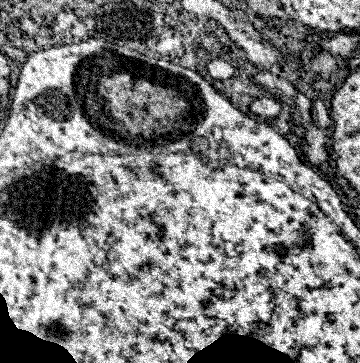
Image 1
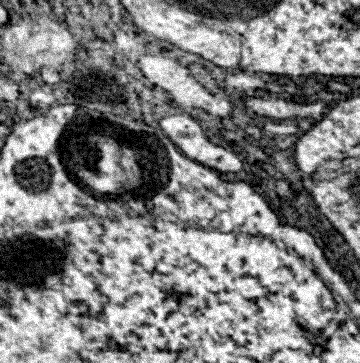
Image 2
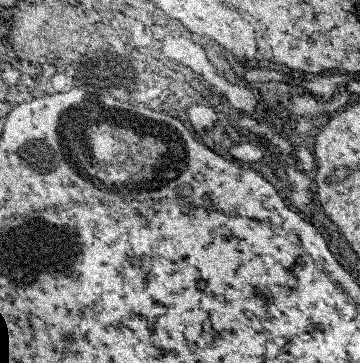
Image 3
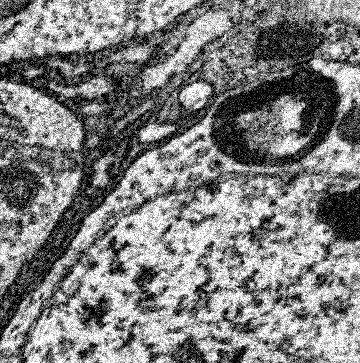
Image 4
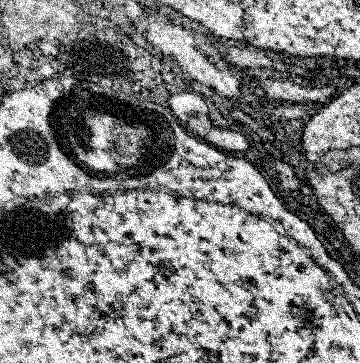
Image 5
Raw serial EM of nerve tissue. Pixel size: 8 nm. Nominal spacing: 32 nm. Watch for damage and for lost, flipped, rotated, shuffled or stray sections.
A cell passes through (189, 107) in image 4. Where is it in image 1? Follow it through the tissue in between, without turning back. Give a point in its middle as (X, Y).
(221, 70)

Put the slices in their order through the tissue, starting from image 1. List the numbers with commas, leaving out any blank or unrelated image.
1, 3, 4, 5, 2

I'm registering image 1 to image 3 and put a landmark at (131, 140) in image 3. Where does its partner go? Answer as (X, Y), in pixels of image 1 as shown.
(148, 93)

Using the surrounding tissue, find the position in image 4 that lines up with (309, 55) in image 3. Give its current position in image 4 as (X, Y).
(82, 38)

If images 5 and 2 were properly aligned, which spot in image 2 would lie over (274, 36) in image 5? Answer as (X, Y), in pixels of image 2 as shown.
(268, 62)

